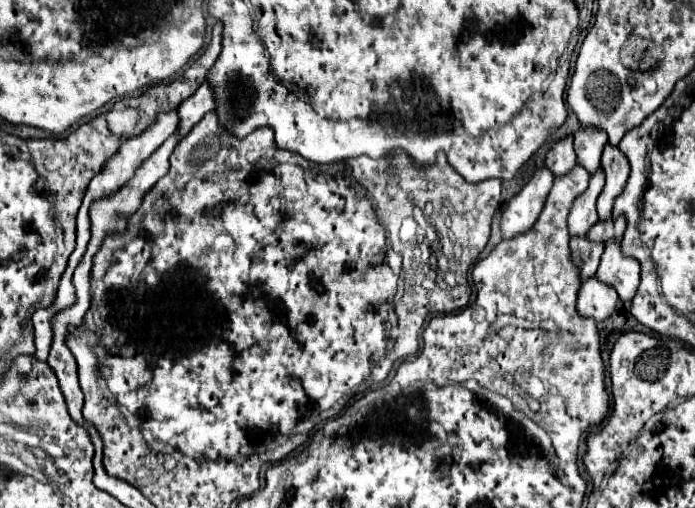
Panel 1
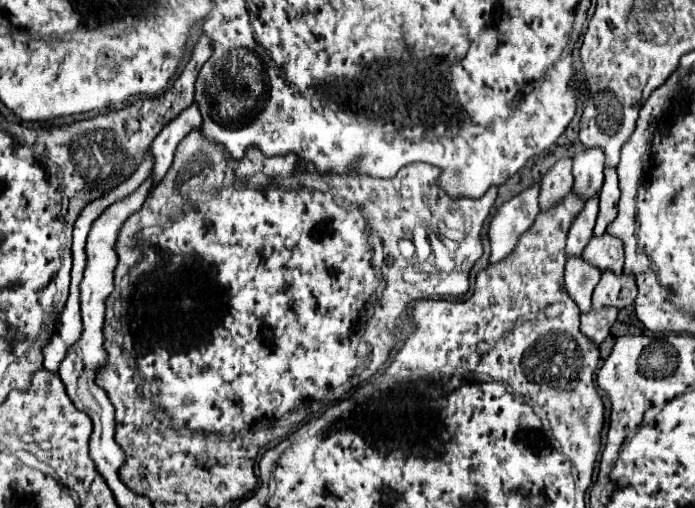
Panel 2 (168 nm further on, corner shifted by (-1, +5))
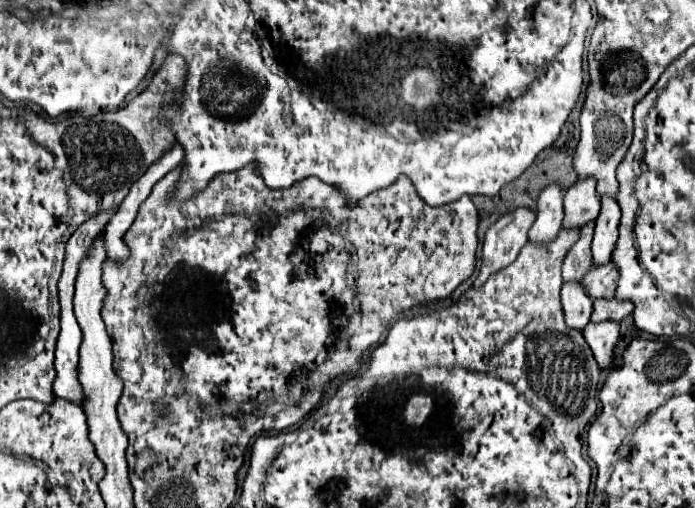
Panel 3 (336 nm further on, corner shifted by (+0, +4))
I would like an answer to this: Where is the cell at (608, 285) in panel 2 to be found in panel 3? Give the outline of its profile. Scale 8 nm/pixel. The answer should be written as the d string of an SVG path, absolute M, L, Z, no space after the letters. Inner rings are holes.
M617 297L611 299L595 299L595 311L591 315L591 321L621 321L629 313L633 313L633 303L631 301L619 301Z

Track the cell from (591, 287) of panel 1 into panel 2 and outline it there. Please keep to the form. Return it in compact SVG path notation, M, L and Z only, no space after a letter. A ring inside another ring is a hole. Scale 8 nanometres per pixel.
M604 308L600 312L590 310L588 314L582 314L582 324L580 324L580 332L584 336L588 336L592 342L596 342L596 346L600 346L606 336L610 334L610 328L614 326L618 318L618 310L616 308Z

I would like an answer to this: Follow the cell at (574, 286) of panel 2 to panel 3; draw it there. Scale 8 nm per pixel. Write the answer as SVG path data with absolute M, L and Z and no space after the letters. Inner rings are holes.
M567 281L561 287L561 303L565 311L565 323L571 329L583 329L589 323L589 315L593 311L593 299L587 295L587 289L581 281Z

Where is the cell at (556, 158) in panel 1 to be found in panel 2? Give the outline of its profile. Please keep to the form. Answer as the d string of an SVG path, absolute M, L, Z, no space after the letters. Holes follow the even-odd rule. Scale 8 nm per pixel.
M560 160L556 162L542 178L540 182L540 208L550 210L558 206L564 196L572 190L572 160Z

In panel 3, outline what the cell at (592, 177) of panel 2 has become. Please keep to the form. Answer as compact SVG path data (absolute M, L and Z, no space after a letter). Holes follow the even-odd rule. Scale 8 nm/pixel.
M593 177L577 179L565 191L565 219L563 227L581 227L599 215L599 195Z

